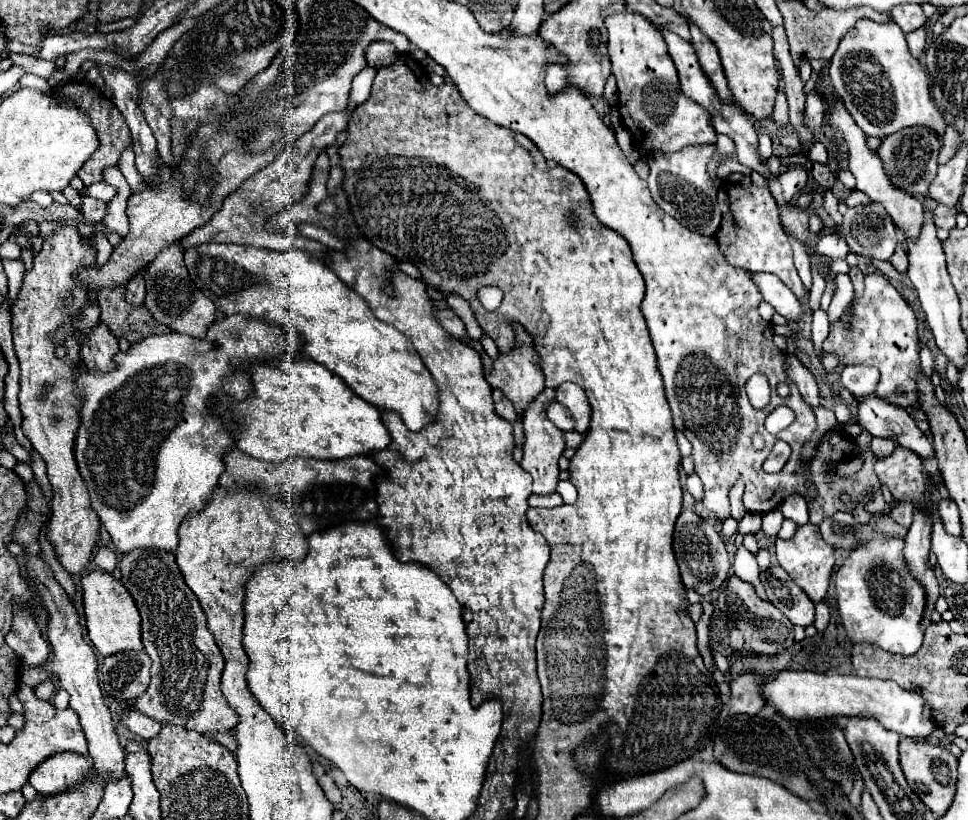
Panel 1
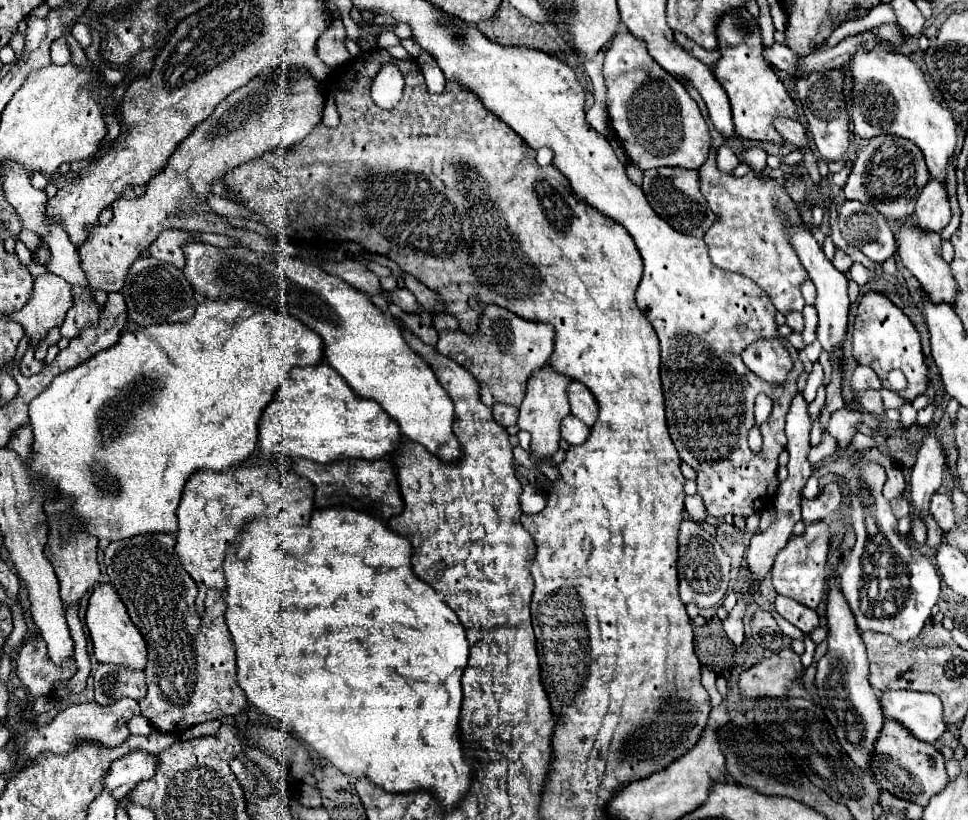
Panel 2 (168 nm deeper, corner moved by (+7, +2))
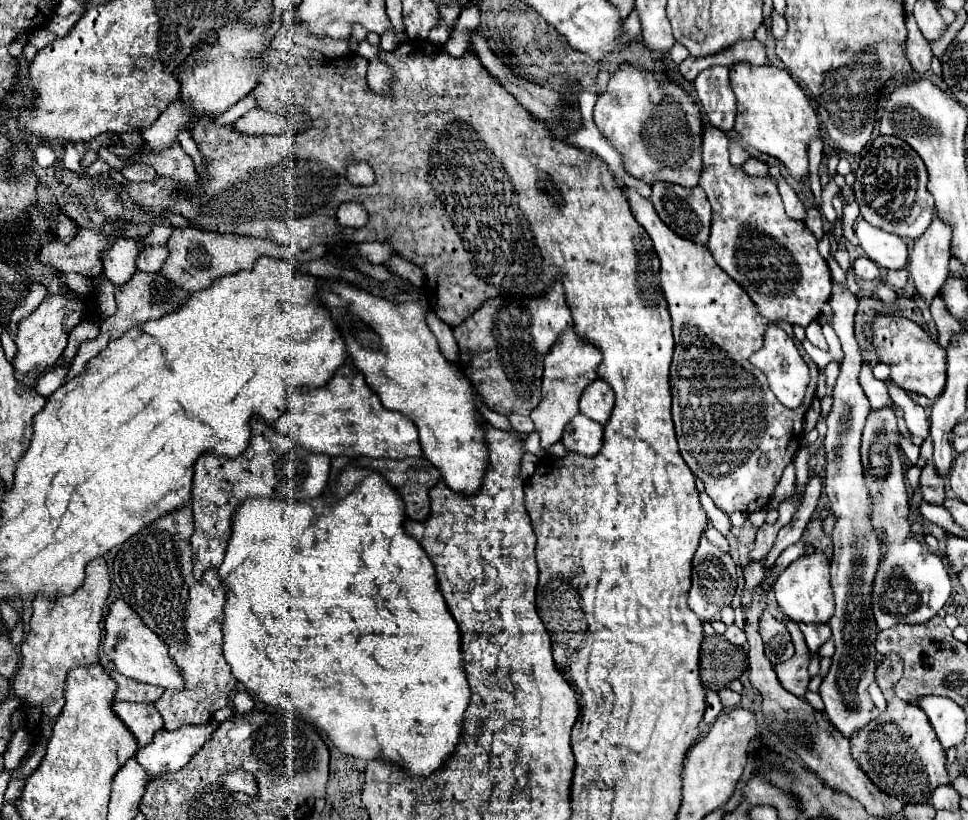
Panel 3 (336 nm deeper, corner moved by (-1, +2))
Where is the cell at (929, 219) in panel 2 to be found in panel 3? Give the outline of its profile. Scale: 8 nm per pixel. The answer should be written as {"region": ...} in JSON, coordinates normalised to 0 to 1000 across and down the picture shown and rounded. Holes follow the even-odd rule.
{"region":[[[973,267],[963,272],[952,289],[946,291],[938,328],[946,355],[961,370],[969,360],[980,334],[983,279]]]}

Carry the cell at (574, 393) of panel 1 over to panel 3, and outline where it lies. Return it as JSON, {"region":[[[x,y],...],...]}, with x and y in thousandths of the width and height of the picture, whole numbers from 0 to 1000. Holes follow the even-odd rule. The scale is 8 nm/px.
{"region":[[[622,462],[612,465],[599,484],[599,501],[607,511],[614,511],[614,513],[624,518],[630,511],[632,499],[634,499],[634,477],[632,477],[632,472],[628,467],[624,467]]]}

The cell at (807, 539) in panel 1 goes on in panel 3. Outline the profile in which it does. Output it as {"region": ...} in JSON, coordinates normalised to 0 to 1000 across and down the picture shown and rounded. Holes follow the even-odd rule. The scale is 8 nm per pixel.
{"region":[[[841,672],[839,677],[829,677],[822,684],[818,684],[802,706],[800,711],[800,726],[806,738],[806,743],[818,755],[818,757],[831,757],[831,760],[855,760],[855,755],[862,748],[862,728],[857,718],[857,684],[851,672]]]}

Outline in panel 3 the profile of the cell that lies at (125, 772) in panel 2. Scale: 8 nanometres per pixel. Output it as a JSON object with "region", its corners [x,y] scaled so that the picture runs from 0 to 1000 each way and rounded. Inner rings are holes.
{"region":[[[217,879],[213,884],[188,887],[184,891],[165,889],[159,896],[157,906],[140,916],[140,926],[151,938],[153,952],[161,950],[167,943],[186,940],[196,928],[196,923],[217,901],[223,887],[225,882]]]}

